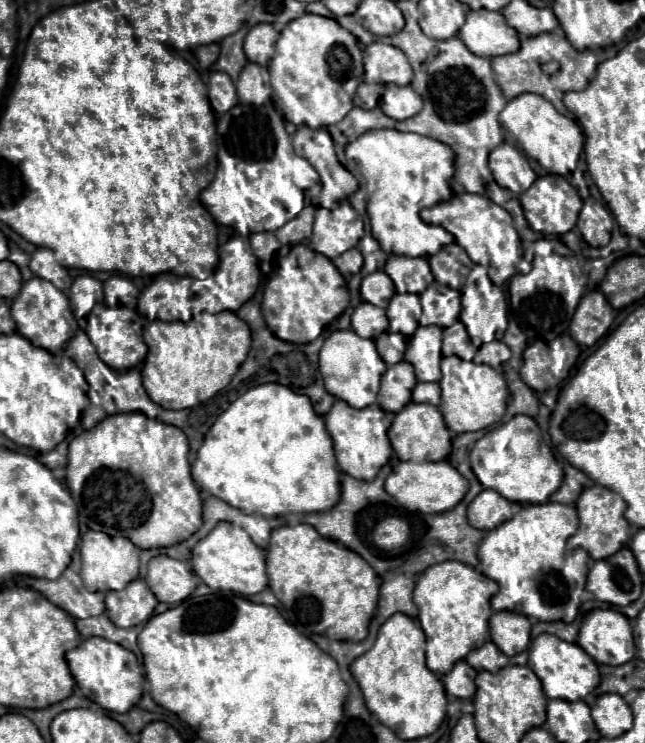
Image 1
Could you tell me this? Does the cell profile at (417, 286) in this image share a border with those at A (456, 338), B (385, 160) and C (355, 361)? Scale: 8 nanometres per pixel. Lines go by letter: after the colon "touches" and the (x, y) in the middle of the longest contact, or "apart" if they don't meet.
A: apart
B: touches (407, 255)
C: apart

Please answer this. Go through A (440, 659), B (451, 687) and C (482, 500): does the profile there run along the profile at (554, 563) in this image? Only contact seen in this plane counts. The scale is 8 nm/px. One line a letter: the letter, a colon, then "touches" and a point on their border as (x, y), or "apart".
A: touches (490, 579)
B: apart
C: touches (502, 522)

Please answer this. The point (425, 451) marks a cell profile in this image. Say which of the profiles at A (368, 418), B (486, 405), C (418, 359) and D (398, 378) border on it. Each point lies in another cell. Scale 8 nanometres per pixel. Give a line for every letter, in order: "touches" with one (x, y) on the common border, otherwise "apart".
A: touches (387, 435)
B: touches (444, 421)
C: apart
D: touches (403, 407)

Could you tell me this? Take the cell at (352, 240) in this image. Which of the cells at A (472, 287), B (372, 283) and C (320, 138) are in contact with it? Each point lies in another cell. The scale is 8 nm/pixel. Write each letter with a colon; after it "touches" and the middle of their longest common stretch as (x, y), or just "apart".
A: apart
B: apart
C: touches (332, 206)

